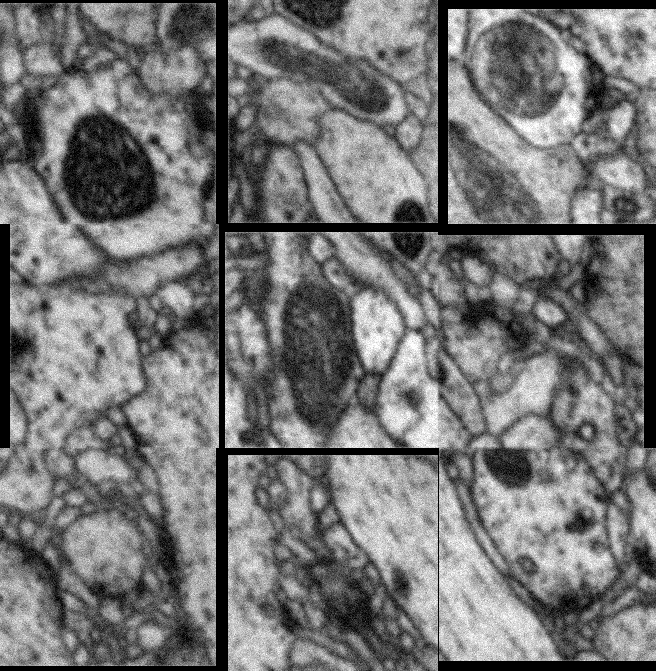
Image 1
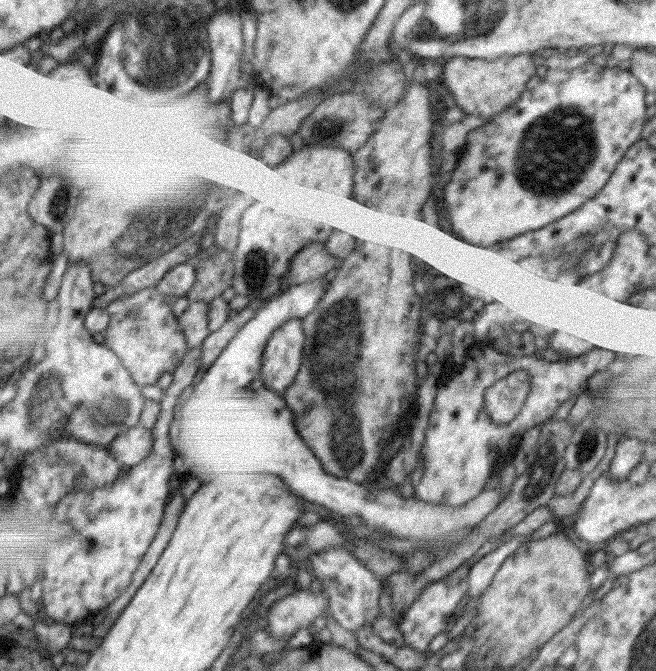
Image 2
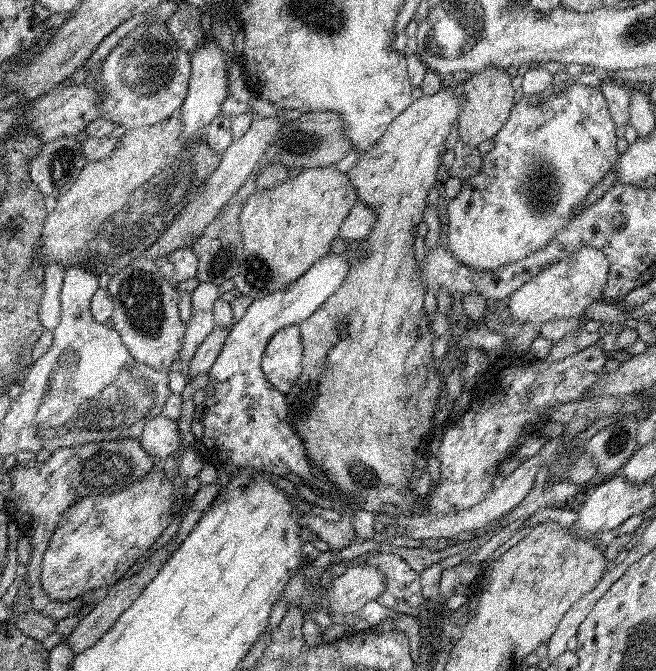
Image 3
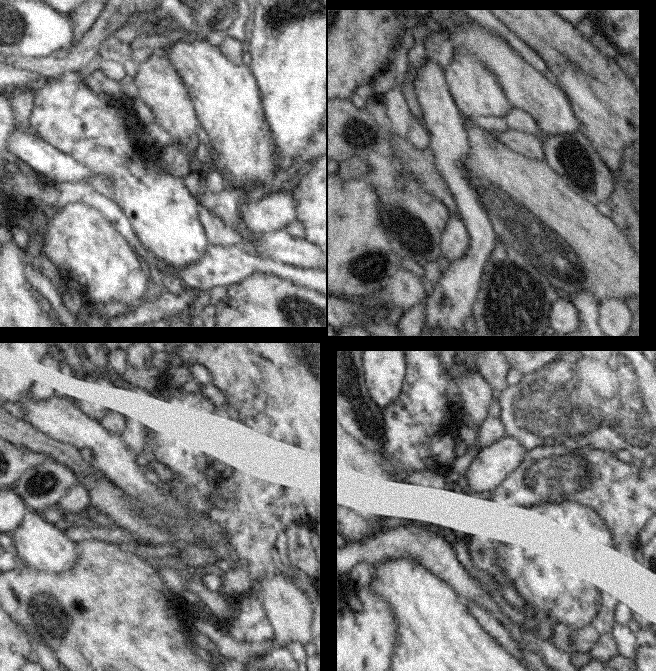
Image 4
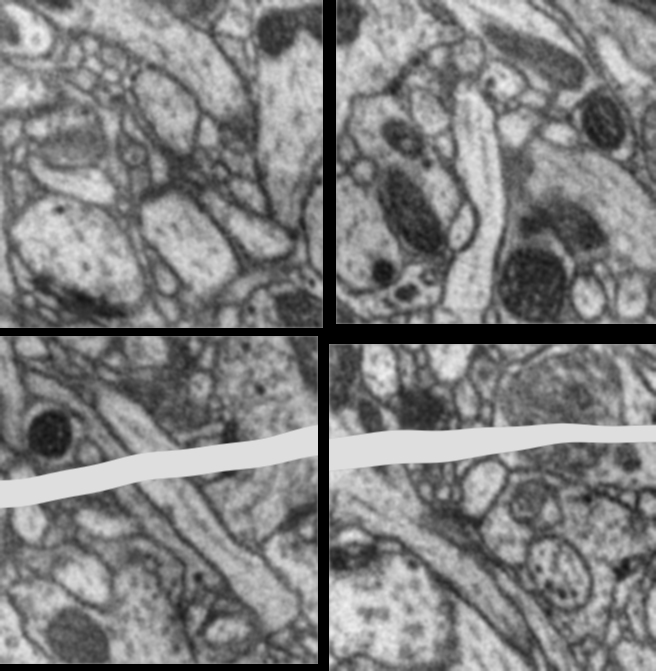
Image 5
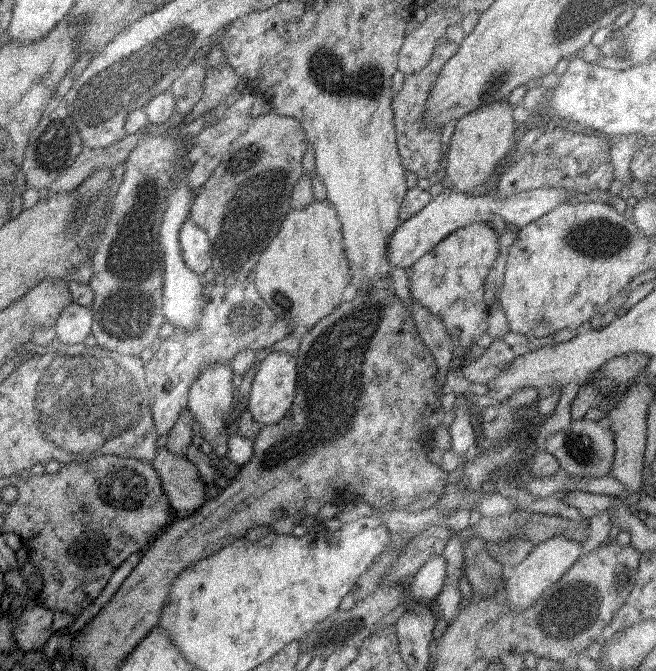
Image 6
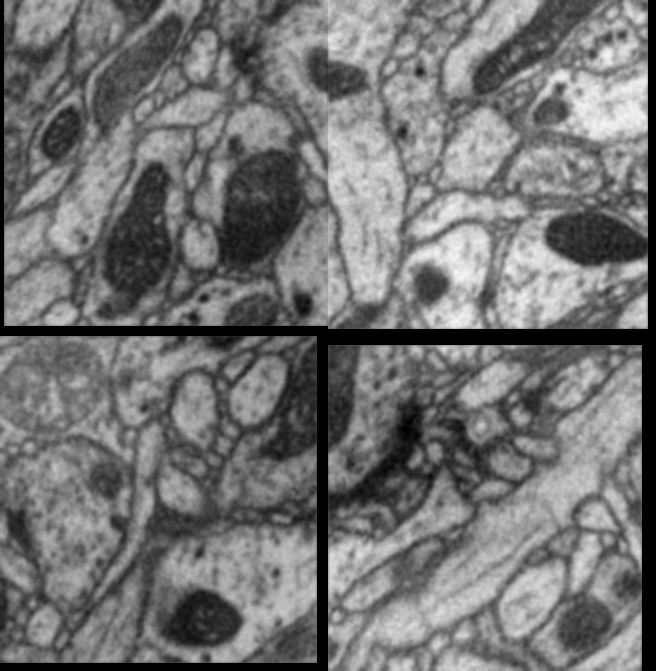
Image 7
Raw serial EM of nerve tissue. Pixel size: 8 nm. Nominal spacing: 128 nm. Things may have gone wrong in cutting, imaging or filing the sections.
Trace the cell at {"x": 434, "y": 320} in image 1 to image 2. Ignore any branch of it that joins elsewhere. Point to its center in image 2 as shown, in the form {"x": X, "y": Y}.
{"x": 96, "y": 544}

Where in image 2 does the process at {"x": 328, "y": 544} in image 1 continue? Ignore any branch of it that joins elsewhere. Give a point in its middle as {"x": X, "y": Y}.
{"x": 351, "y": 589}

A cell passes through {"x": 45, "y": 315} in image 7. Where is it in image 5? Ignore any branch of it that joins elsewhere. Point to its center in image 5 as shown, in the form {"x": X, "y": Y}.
{"x": 587, "y": 299}

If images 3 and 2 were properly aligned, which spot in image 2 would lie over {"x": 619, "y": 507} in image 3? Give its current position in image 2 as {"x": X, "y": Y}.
{"x": 603, "y": 521}

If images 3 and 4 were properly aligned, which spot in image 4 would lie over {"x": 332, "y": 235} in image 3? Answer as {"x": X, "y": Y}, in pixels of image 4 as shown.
{"x": 311, "y": 218}

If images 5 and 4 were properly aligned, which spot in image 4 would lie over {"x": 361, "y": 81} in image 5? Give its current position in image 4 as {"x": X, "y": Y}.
{"x": 335, "y": 90}

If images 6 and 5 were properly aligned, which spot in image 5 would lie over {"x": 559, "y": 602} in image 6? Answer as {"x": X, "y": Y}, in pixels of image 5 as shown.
{"x": 87, "y": 635}

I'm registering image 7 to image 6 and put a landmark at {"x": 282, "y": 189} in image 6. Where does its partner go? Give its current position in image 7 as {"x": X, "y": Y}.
{"x": 286, "y": 180}

